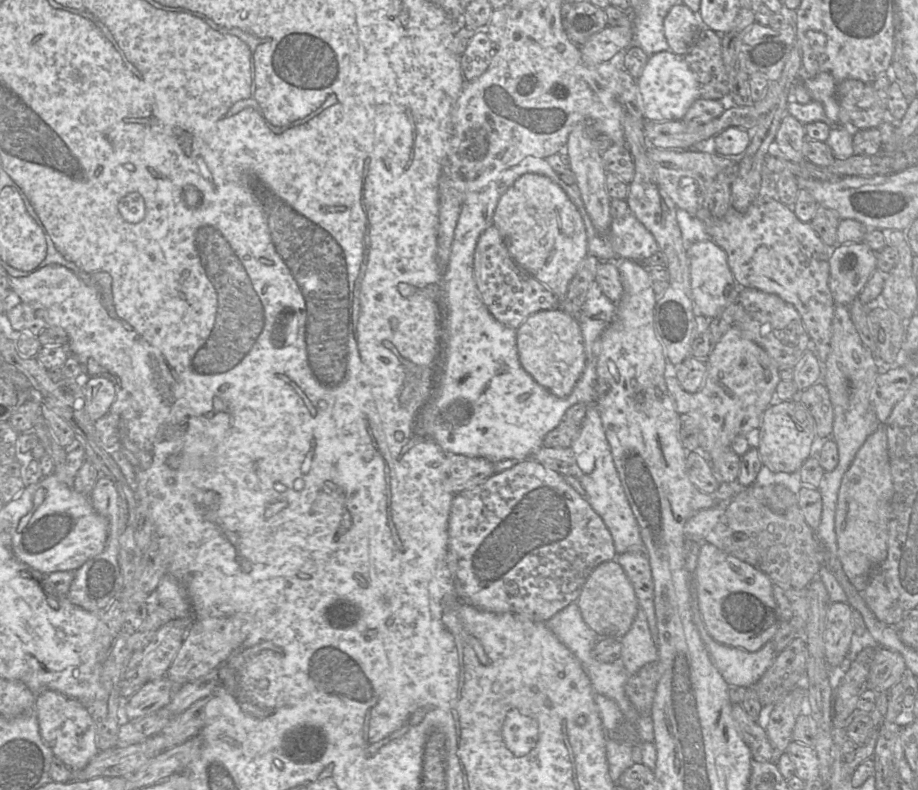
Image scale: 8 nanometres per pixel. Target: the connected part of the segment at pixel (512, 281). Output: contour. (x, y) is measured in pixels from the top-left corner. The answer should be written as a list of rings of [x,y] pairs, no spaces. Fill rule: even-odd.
[[[493,224],[477,241],[474,252],[474,278],[480,296],[491,315],[513,329],[517,329],[535,312],[559,308],[560,299],[544,284],[516,265],[509,255],[500,232]]]

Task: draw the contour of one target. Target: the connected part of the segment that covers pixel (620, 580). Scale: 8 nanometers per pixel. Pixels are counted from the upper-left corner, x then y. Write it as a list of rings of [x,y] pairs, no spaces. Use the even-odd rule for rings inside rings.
[[[616,560],[599,564],[589,575],[576,600],[582,618],[598,636],[621,638],[631,627],[639,609],[634,589]]]

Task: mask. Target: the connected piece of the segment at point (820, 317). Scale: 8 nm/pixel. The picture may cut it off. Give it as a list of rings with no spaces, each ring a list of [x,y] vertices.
[[[760,194],[744,213],[731,206],[723,217],[716,218],[703,206],[695,217],[703,223],[711,241],[725,251],[728,266],[741,288],[775,294],[793,305],[801,316],[820,363],[824,363],[831,349],[835,308],[828,286],[831,248],[822,242],[810,223],[801,222],[792,207]]]

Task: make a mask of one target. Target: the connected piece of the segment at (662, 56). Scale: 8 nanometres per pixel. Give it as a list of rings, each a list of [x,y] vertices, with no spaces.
[[[662,51],[650,56],[636,81],[642,97],[645,121],[682,120],[691,105],[700,98],[700,85],[684,56],[671,51]]]

